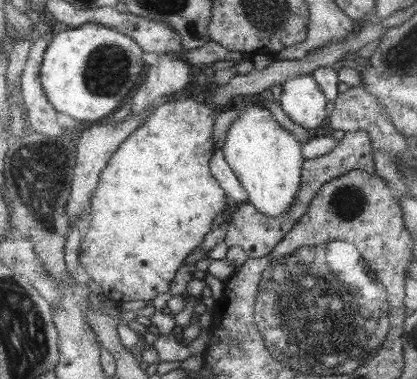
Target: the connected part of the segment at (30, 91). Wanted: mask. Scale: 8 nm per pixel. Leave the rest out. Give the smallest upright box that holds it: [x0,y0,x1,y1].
[21,36,66,137]

